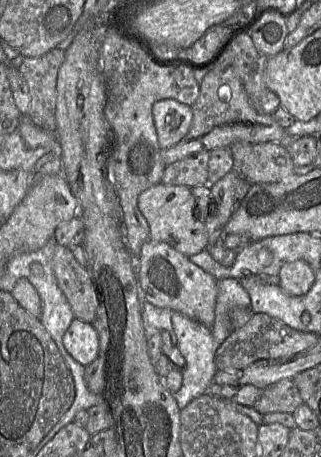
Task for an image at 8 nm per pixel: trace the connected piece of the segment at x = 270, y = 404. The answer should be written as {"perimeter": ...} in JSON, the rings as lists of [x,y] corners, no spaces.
{"perimeter":[[[282,379],[266,387],[253,408],[262,415],[272,412],[290,413],[303,404],[293,379]]]}

